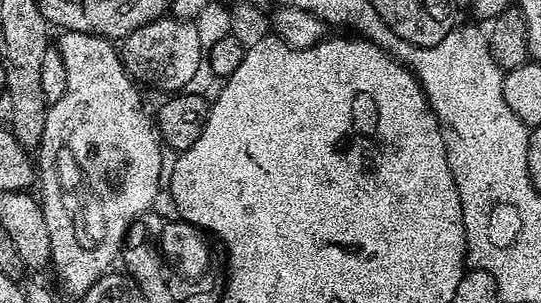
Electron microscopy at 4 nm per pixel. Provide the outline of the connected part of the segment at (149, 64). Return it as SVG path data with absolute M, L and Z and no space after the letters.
M163 16L128 35L121 43L120 53L122 63L135 83L143 87L151 86L154 90L170 90L166 92L185 91L192 76L196 76L196 68L204 65L204 42L202 46L196 27L194 22L181 22L179 18Z

